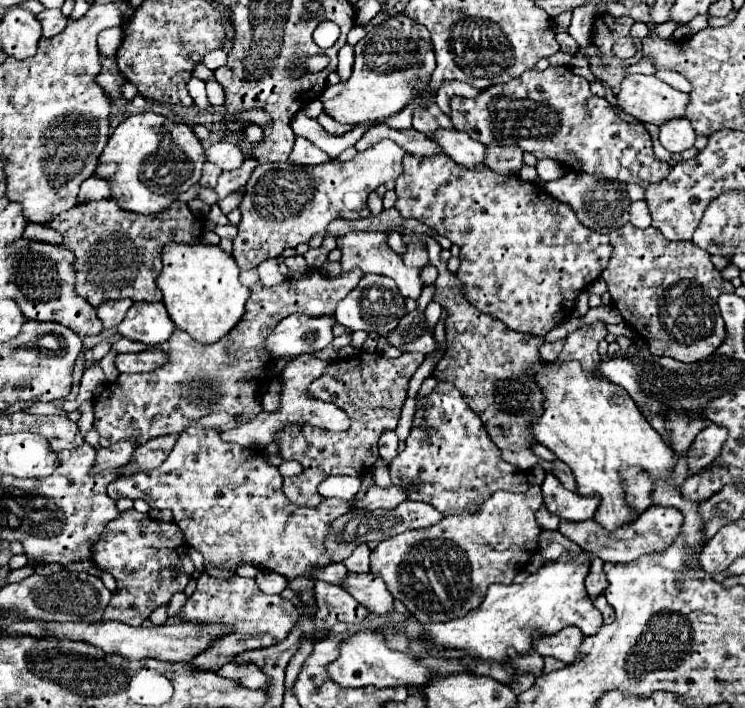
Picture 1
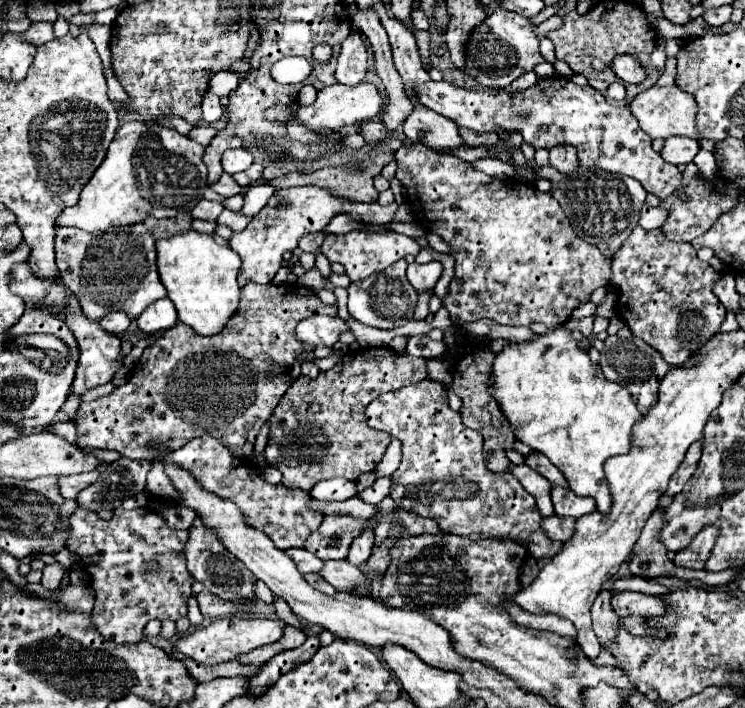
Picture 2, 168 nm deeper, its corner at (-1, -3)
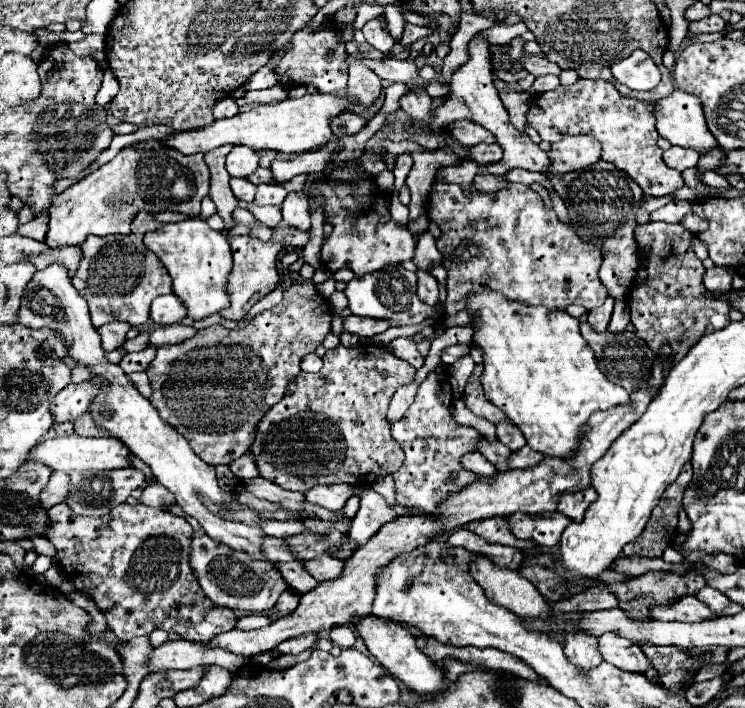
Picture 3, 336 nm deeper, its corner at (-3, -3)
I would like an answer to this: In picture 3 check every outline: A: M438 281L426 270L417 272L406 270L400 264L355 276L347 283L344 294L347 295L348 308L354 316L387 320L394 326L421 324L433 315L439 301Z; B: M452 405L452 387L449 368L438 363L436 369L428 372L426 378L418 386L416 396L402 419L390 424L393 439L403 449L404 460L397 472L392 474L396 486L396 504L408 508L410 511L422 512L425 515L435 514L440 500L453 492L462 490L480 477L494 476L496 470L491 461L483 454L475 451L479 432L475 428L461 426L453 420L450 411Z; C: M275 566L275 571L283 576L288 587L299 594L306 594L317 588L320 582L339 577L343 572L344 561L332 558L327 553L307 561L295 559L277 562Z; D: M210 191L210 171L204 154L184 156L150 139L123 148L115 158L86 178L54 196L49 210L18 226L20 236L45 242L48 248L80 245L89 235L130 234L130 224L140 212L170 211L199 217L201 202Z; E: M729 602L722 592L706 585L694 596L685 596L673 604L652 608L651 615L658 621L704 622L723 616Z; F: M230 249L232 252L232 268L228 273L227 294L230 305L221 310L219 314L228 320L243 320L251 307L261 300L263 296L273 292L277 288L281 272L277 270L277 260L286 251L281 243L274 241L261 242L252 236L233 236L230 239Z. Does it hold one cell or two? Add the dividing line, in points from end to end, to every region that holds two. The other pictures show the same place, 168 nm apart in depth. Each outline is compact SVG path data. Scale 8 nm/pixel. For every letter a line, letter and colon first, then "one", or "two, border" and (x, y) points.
A: two, border (416, 272), (416, 295), (428, 306), (433, 307)
B: two, border (474, 451), (471, 450), (464, 454), (459, 463), (468, 471), (473, 471), (480, 476)
C: two, border (304, 561), (302, 567), (319, 582)
D: two, border (49, 210), (49, 220), (44, 241)
E: two, border (695, 596), (712, 611), (714, 616)
F: one

